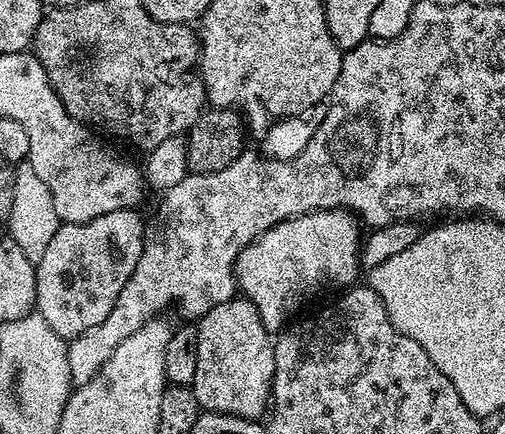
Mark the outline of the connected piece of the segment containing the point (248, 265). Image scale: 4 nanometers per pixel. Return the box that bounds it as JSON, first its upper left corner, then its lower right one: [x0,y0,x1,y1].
[235,209,363,335]

